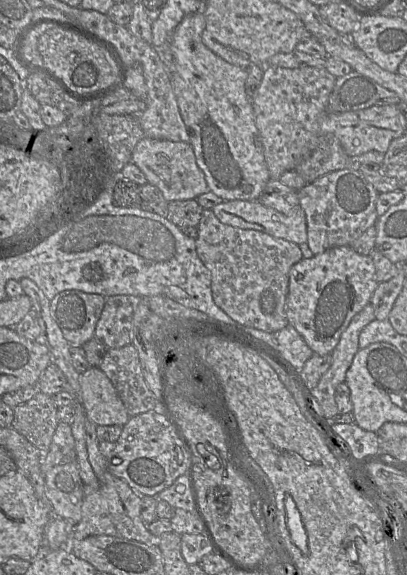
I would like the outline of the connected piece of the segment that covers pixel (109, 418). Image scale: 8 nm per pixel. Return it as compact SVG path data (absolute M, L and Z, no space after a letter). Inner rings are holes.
M90 367L80 375L81 404L87 419L97 426L124 426L130 419L121 398L106 374Z

